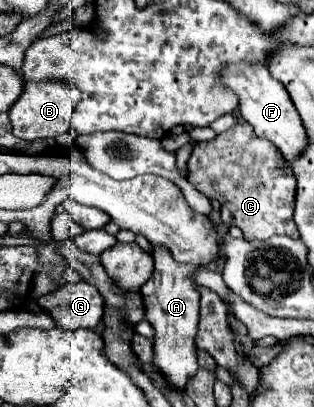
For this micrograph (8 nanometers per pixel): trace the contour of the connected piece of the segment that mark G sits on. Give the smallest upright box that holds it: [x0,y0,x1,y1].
[37,280,105,332]

